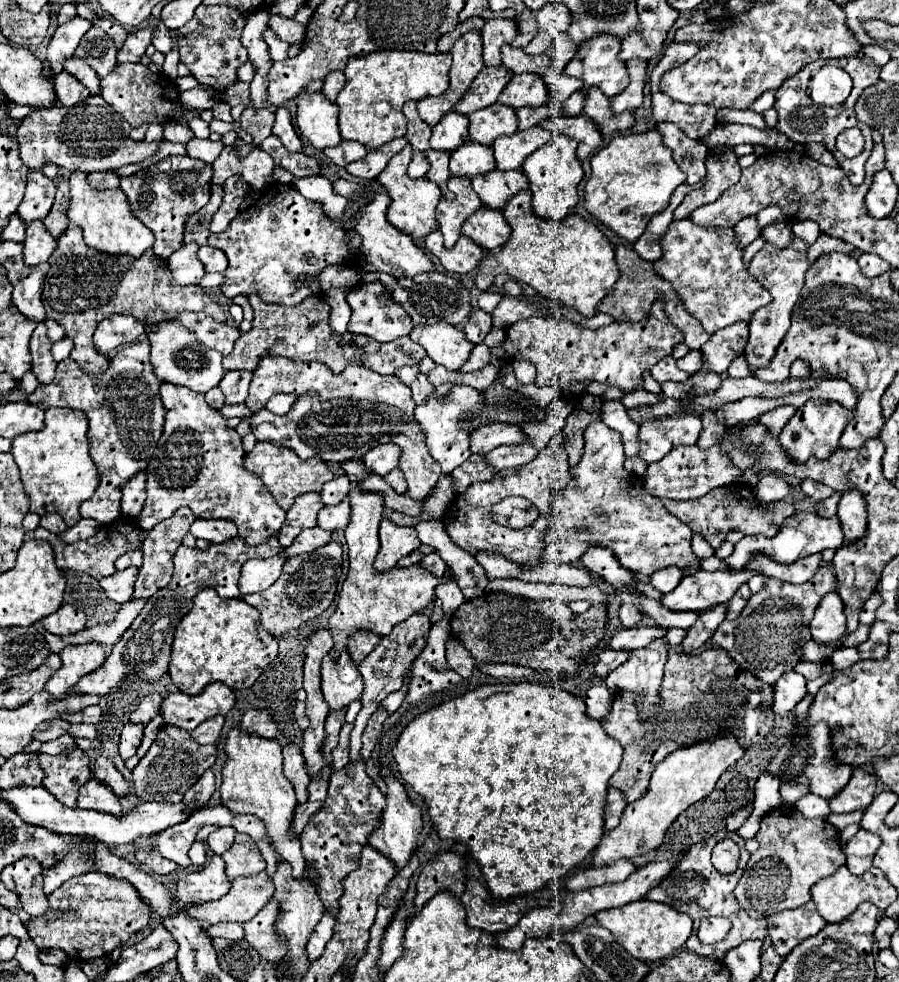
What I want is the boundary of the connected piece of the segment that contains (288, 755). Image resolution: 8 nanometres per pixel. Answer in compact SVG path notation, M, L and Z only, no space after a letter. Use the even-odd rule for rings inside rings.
M291 743L291 745L283 747L283 773L295 785L297 801L305 803L305 799L307 799L307 785L309 785L311 777L305 771L305 763L303 763L303 755L301 755L299 745Z

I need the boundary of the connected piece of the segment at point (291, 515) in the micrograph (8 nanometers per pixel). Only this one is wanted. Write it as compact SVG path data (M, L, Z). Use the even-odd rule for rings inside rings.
M305 493L299 495L293 503L293 507L287 511L287 519L279 531L279 543L281 547L289 547L293 539L309 527L317 525L317 513L323 507L323 501L319 493Z

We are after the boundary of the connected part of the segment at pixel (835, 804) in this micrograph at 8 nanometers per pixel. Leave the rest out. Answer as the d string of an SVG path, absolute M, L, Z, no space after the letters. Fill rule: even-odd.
M857 767L849 783L829 799L829 809L833 813L851 813L859 807L867 807L877 791L877 777L865 767Z

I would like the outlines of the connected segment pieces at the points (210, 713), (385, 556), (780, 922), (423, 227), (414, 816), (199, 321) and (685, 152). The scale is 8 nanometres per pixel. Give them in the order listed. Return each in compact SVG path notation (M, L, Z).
M213 683L195 697L183 693L167 695L161 703L161 715L165 725L177 725L185 731L193 731L193 727L201 725L209 717L227 715L233 705L235 693L223 683Z
M383 519L381 529L379 529L379 539L381 539L381 549L375 557L375 571L385 573L397 565L397 561L411 551L415 551L421 543L417 537L417 531L413 527L397 527L395 523Z
M809 901L797 909L781 911L779 915L769 917L769 937L775 951L785 957L795 949L803 939L819 933L827 921L817 913L815 903Z
M407 143L403 147L403 151L399 151L391 161L389 165L377 175L377 183L381 183L389 197L391 197L391 205L387 209L387 221L401 229L403 233L409 233L409 235L415 235L415 237L427 237L429 233L433 233L437 229L437 221L435 221L435 207L441 199L441 191L437 187L437 183L429 181L427 177L421 177L421 179L411 179L407 175L407 165L411 163L411 145Z
M383 767L383 779L385 779L387 789L389 789L387 807L385 807L385 811L381 815L381 827L369 837L369 845L375 851L379 851L383 857L393 861L393 865L395 865L395 869L399 873L409 863L411 855L417 851L417 837L419 837L419 833L423 829L423 819L421 819L421 809L415 807L409 801L407 793L405 793L405 787L401 783L397 783L397 779L391 777L385 767Z
M183 311L179 313L179 319L185 327L189 327L205 347L215 349L223 355L223 351L231 351L235 341L241 337L239 327L227 325L227 323L217 323L213 317L205 313L189 313Z
M661 123L657 125L657 129L661 131L665 145L673 149L673 157L681 167L681 171L687 175L687 183L691 185L699 183L707 175L707 169L705 169L707 147L701 141L689 139L673 123Z

